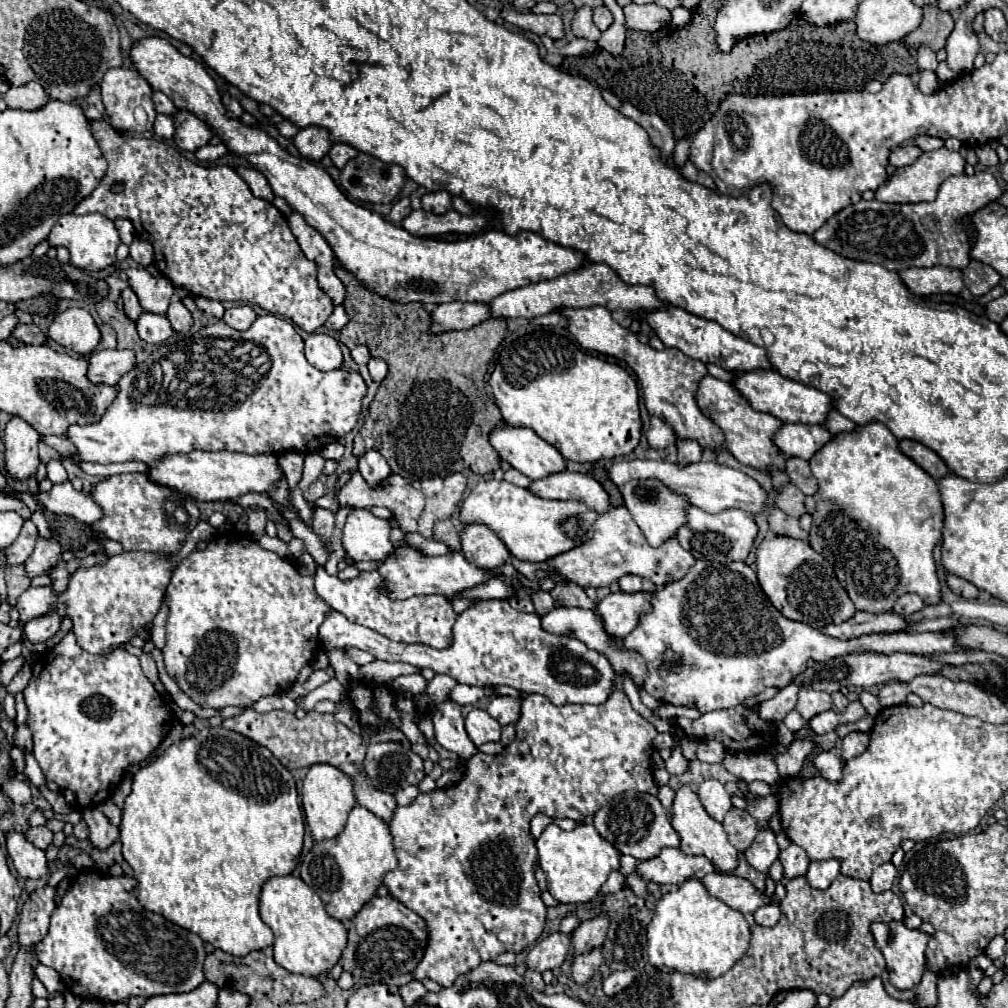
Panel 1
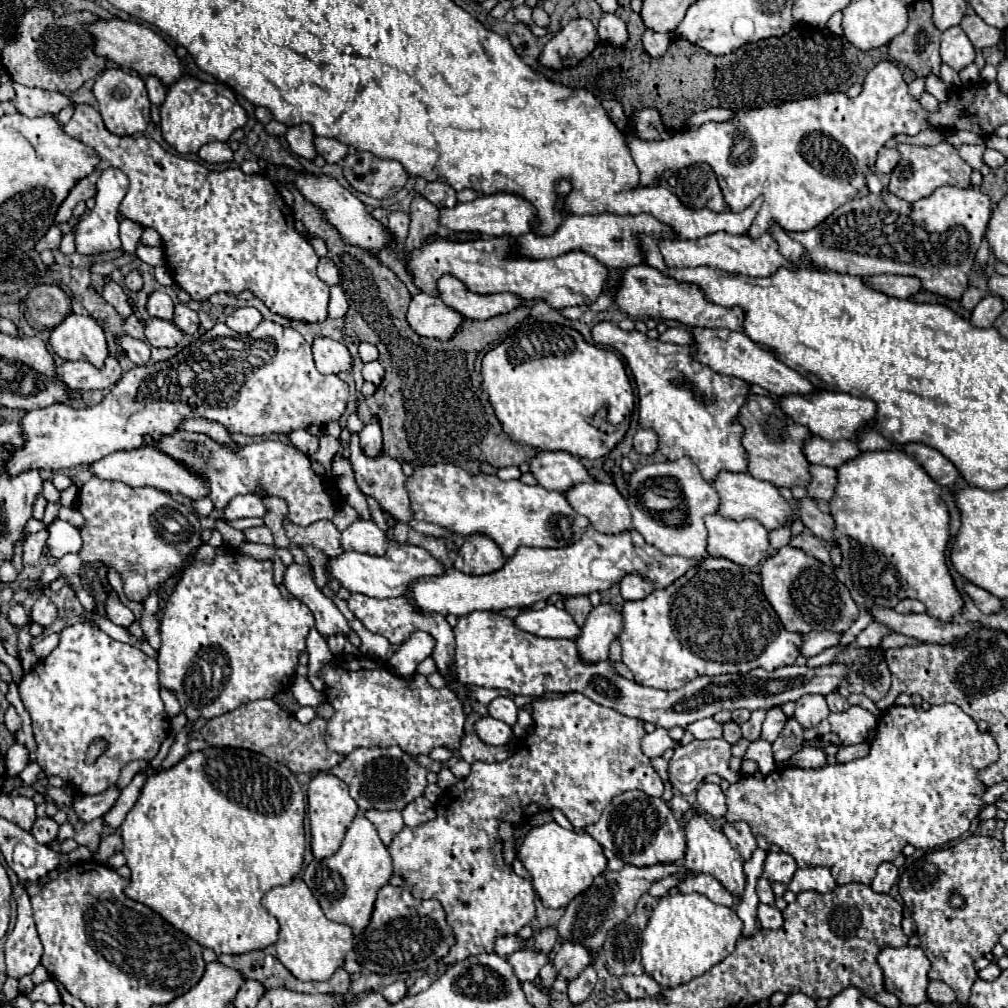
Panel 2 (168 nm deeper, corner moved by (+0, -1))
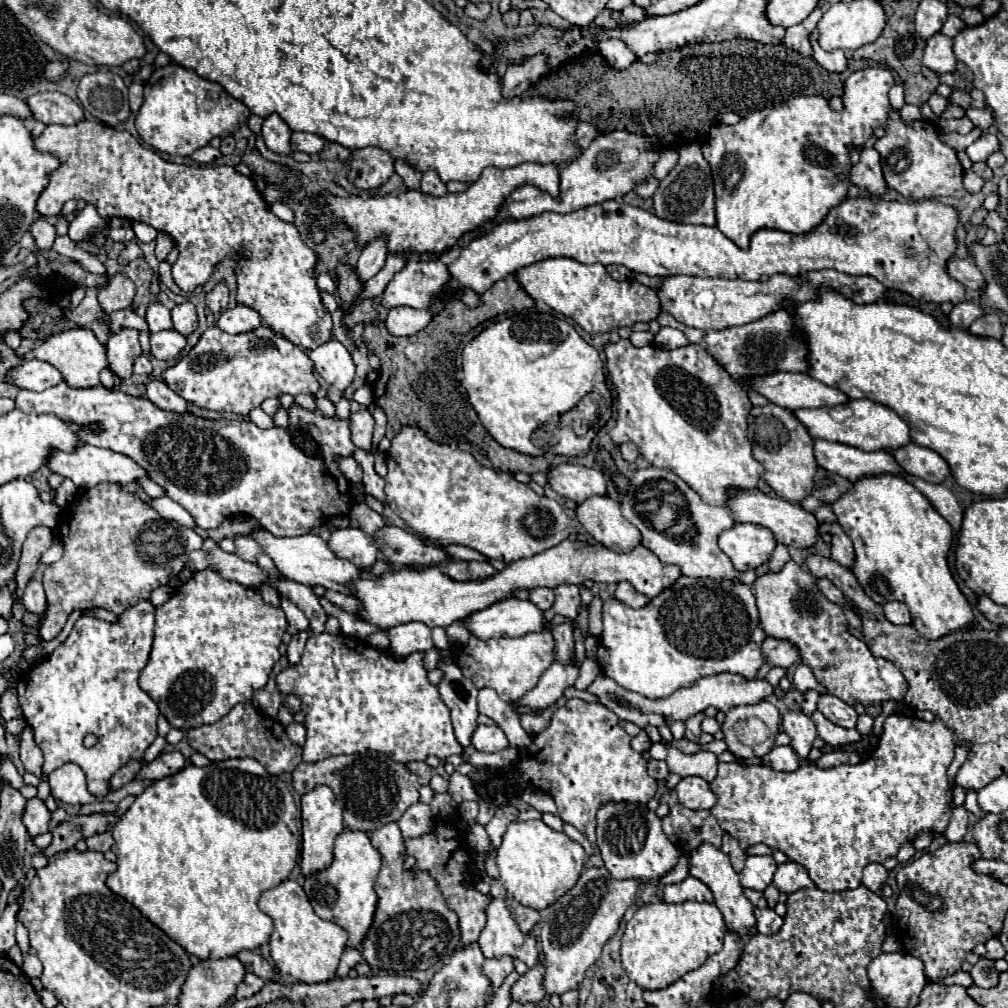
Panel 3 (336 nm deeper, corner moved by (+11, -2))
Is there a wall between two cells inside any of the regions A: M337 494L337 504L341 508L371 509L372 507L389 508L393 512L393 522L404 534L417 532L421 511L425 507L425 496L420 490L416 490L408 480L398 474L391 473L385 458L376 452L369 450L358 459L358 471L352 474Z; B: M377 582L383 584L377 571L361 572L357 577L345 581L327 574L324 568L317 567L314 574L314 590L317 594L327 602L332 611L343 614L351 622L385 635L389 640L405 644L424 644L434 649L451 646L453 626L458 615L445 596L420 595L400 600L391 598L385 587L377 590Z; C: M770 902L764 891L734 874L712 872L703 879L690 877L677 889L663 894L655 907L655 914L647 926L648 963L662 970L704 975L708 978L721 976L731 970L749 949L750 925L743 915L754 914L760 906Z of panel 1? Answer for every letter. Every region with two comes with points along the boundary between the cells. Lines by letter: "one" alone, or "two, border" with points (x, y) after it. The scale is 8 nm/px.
A: two, border (358, 471), (370, 486), (380, 485), (392, 473)
B: one
C: two, border (702, 879), (704, 887), (712, 895), (743, 914)

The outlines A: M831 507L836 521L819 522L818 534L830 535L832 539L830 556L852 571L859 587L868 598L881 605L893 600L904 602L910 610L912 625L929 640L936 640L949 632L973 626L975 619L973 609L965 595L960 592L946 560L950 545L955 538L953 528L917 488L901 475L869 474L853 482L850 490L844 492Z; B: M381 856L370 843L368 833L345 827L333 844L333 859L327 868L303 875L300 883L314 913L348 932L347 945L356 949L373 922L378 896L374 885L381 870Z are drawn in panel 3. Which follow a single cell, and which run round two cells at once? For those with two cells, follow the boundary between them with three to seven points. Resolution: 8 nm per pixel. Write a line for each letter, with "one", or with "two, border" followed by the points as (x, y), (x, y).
A: two, border (836, 521), (853, 547), (854, 557), (849, 568)
B: one

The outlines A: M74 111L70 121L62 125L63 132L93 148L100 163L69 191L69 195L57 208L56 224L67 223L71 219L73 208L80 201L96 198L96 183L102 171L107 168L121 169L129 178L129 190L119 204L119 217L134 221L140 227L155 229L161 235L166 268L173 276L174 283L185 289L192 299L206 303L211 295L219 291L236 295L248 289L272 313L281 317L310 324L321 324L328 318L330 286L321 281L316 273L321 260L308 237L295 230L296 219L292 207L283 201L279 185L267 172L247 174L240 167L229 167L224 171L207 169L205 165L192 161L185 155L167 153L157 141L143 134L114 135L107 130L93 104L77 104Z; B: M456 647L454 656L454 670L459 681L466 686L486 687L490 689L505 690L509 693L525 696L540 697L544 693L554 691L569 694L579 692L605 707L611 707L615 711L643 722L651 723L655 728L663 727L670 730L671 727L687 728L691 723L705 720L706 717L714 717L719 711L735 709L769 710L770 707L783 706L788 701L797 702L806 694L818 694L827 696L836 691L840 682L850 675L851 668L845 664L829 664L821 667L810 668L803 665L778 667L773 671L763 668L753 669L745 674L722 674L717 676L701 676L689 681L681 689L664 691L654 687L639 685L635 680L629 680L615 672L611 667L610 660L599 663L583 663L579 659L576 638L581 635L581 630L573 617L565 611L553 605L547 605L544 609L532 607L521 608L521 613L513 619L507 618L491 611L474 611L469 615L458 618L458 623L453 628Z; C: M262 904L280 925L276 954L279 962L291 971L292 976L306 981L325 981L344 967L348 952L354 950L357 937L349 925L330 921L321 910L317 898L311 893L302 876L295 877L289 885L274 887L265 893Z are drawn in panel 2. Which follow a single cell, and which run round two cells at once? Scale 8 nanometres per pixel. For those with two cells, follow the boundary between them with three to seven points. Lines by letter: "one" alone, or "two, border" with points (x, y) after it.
A: one
B: two, border (512, 619), (519, 628), (530, 634), (552, 638), (570, 638), (574, 641)
C: one

